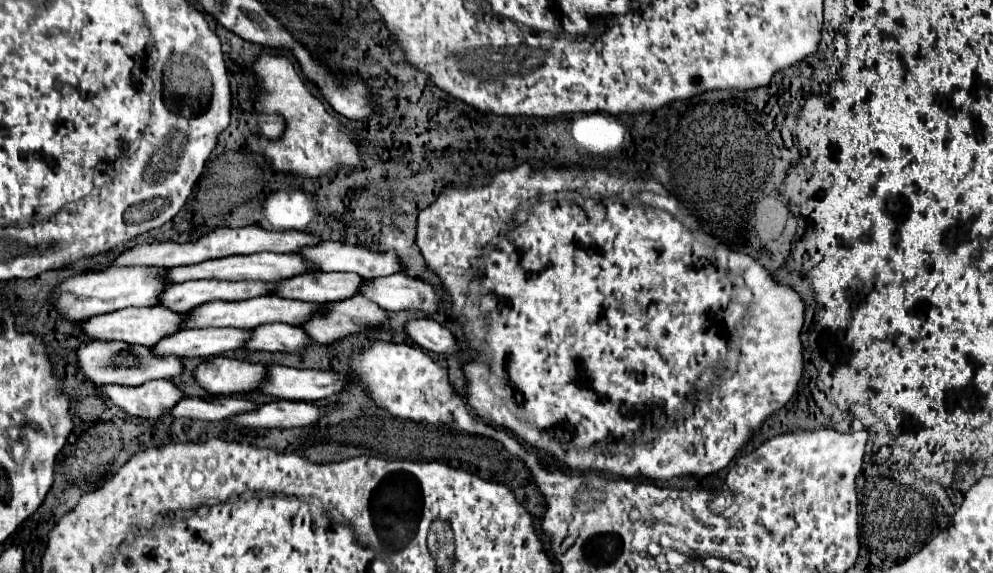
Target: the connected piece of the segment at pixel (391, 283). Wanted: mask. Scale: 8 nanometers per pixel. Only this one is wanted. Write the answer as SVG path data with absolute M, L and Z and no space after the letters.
M402 272L372 280L362 278L358 294L376 302L384 310L434 312L440 302L432 286L418 278L408 278Z

